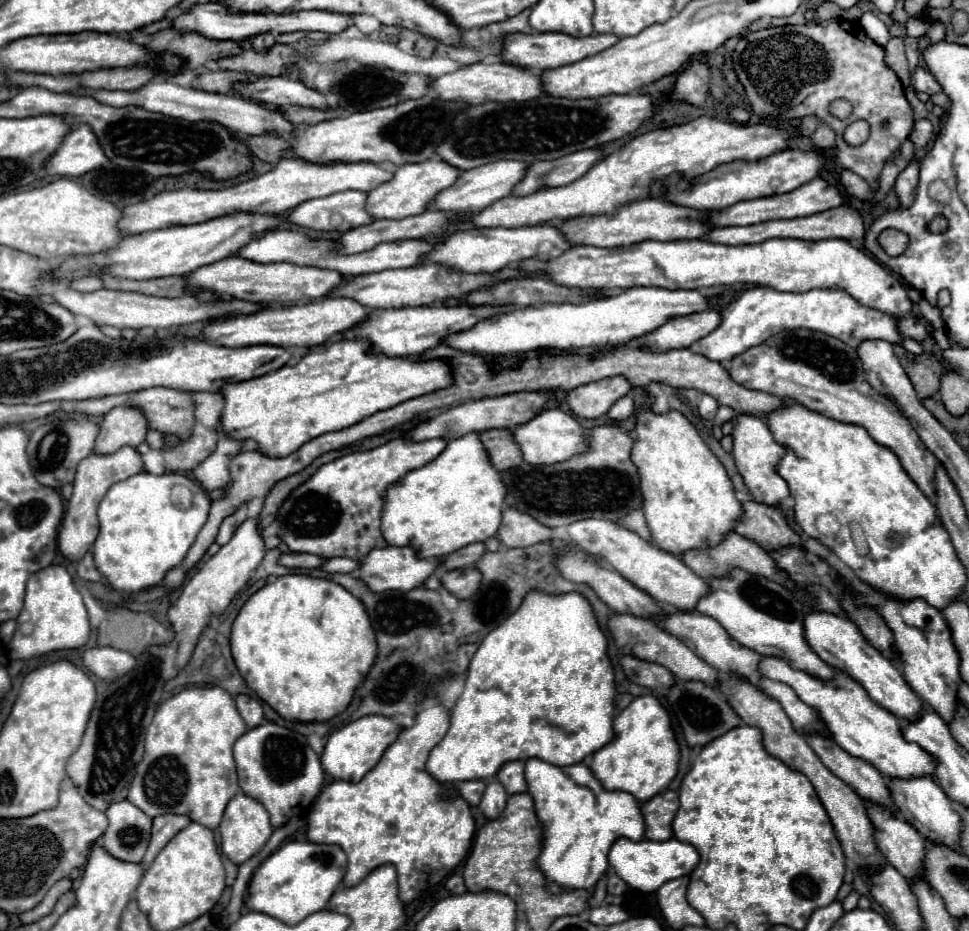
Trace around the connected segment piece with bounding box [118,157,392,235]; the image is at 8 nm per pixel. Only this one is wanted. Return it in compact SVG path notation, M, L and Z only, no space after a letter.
M284 157L280 163L250 181L238 183L234 187L226 189L212 189L212 191L200 191L200 189L174 189L174 191L162 191L156 197L148 201L140 201L134 205L128 205L122 209L122 217L118 221L118 229L126 235L138 235L154 229L164 229L172 225L194 225L204 223L222 215L232 213L262 213L262 215L276 215L276 213L288 213L302 201L314 199L314 197L326 197L338 191L358 189L358 191L370 191L376 185L388 181L392 177L390 171L384 171L382 167L374 163L328 163L328 165L314 165L302 159Z

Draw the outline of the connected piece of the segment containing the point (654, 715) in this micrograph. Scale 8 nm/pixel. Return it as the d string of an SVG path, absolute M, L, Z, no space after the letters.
M640 695L614 719L614 739L592 755L590 769L606 789L624 789L632 793L638 801L648 801L650 797L654 797L656 793L660 793L670 785L670 781L678 773L678 763L680 763L680 745L672 731L668 711L654 695Z

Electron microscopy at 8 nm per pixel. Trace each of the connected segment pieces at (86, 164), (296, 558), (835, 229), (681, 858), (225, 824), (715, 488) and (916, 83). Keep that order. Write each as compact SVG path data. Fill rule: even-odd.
M78 125L72 129L60 149L48 159L46 169L50 175L80 177L92 169L102 167L108 161L90 125Z
M284 553L280 563L286 567L300 567L300 569L318 569L324 565L324 557L316 557L316 555L308 555L308 553Z
M834 207L810 217L798 217L798 219L786 219L786 221L766 221L766 223L758 223L758 225L748 225L748 227L718 227L712 229L712 233L708 233L708 237L704 237L706 241L718 241L722 245L752 245L752 243L760 243L766 239L808 239L808 241L820 241L820 239L846 239L846 241L858 241L864 237L864 225L862 225L862 217L846 207Z
M676 837L668 839L668 841L650 841L650 839L642 839L638 843L630 841L630 839L618 839L610 853L608 853L608 863L610 867L634 889L644 891L644 893L652 893L658 891L658 887L670 879L678 879L684 877L688 873L692 873L692 869L698 865L698 851L690 845L684 843Z
M238 793L234 799L230 799L230 803L226 805L222 823L218 827L220 831L220 849L222 853L234 863L234 865L242 865L244 861L248 861L250 857L254 857L270 839L272 835L272 825L268 819L268 811L264 809L262 803L258 803L256 799Z
M644 409L638 415L634 439L632 461L640 473L644 515L656 547L680 557L690 549L720 545L724 537L734 531L744 509L736 499L724 465L706 447L694 425L678 411L656 415Z
M916 67L916 71L912 73L910 79L912 79L912 87L914 87L916 91L924 91L924 93L928 93L928 95L934 95L934 93L942 91L942 87L940 87L940 83L934 79L934 75L932 75L930 71L922 69L922 67Z

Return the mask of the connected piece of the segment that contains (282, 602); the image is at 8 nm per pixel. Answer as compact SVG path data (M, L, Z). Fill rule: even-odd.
M282 575L250 595L232 623L230 647L246 685L286 721L328 721L352 701L356 687L370 671L378 647L364 605L342 585L310 575Z

